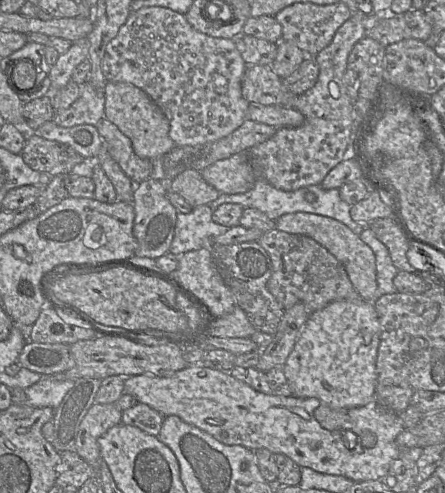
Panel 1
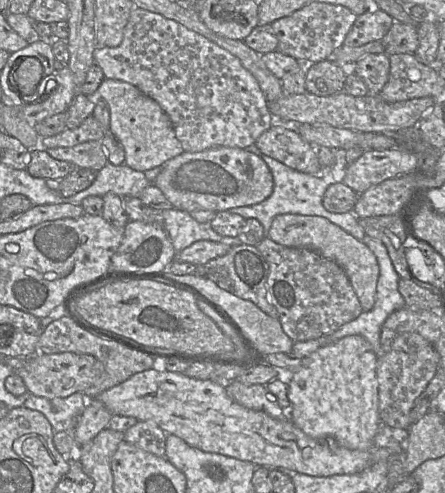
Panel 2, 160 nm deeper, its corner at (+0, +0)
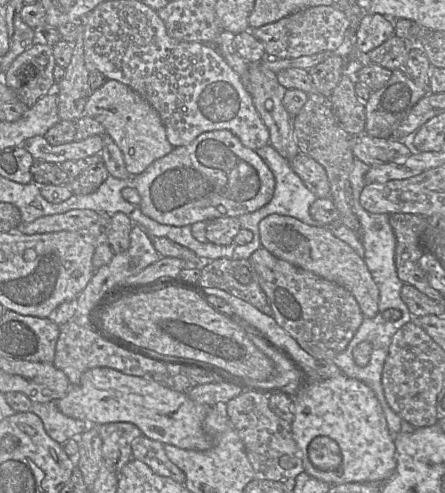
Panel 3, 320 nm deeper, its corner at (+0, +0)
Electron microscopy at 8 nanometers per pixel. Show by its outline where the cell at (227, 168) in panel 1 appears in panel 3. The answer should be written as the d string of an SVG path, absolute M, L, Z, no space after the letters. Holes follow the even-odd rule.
M212 130L204 132L190 144L174 148L169 154L154 161L144 172L137 176L133 176L133 178L134 188L138 191L141 198L138 206L141 212L160 224L171 226L192 225L199 221L210 221L221 217L239 217L240 215L254 212L266 205L272 199L276 185L274 174L264 160L255 150L244 146L239 138L229 130Z

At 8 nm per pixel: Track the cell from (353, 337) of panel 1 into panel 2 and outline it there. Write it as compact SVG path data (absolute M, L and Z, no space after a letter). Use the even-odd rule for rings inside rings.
M361 335L343 337L303 358L297 371L284 375L290 380L288 386L289 419L313 439L332 438L348 450L369 449L382 427L379 415L377 362L378 355Z

